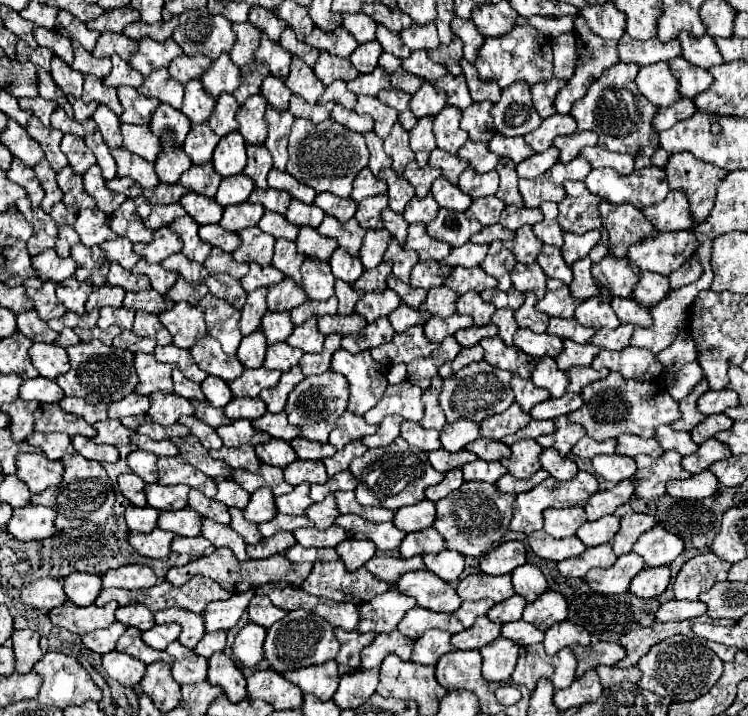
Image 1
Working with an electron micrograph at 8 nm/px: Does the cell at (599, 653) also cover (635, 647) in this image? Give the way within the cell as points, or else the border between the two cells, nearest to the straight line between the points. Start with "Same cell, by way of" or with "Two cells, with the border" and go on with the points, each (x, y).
Two cells, with the border (616, 666), (616, 664), (619, 661), (622, 661), (626, 657), (625, 648), (619, 642)

